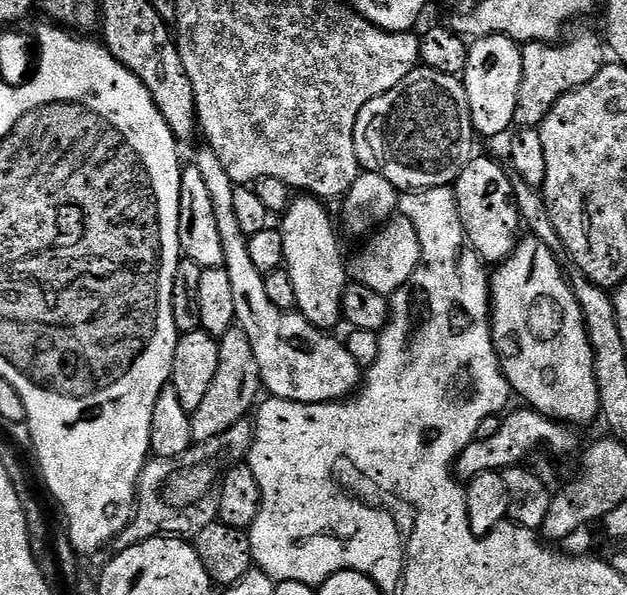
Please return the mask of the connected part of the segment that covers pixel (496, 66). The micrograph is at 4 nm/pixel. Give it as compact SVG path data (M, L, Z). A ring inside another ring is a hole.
M487 36L474 41L470 49L467 69L461 79L469 94L475 131L480 137L510 133L511 124L516 123L515 115L523 86L523 48L507 36Z

